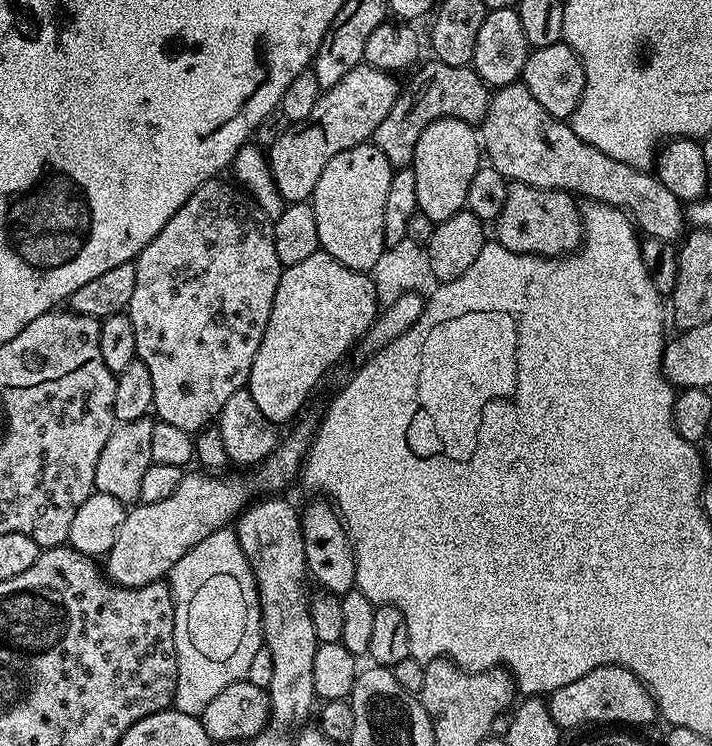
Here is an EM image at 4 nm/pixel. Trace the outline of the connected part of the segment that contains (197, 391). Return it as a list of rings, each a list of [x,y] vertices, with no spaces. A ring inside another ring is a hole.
[[[223,179],[208,180],[158,230],[151,240],[136,257],[136,277],[134,278],[134,295],[126,309],[126,315],[134,326],[134,342],[136,354],[141,362],[150,370],[150,382],[154,382],[154,402],[152,407],[155,415],[161,420],[170,422],[170,426],[178,426],[178,430],[186,430],[193,434],[209,427],[219,417],[222,406],[226,406],[230,394],[245,387],[250,374],[250,366],[254,366],[254,354],[258,354],[258,346],[262,346],[262,334],[266,334],[266,322],[270,322],[270,310],[274,306],[274,294],[278,290],[282,266],[278,262],[278,250],[274,250],[273,221],[263,212],[251,196],[231,183],[223,184]]]

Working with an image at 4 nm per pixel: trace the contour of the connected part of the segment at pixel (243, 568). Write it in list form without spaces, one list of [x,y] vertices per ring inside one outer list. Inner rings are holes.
[[[231,527],[217,528],[214,534],[202,538],[192,546],[192,549],[182,554],[182,558],[176,560],[176,565],[170,569],[170,587],[172,590],[172,601],[174,602],[174,646],[176,647],[176,699],[174,701],[175,711],[191,716],[199,716],[206,710],[210,698],[222,694],[226,686],[245,679],[250,670],[250,662],[254,654],[262,646],[262,633],[260,630],[260,595],[256,589],[256,579],[246,562],[246,554],[242,554],[242,546],[238,546],[238,538]]]

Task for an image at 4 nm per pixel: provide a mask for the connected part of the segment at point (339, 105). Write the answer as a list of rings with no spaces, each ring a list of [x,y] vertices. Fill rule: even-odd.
[[[366,63],[359,64],[346,78],[342,78],[333,88],[321,91],[318,102],[314,102],[314,110],[302,122],[289,123],[288,128],[274,144],[267,149],[268,165],[272,171],[274,182],[278,186],[278,194],[288,204],[303,204],[311,201],[314,186],[318,186],[318,178],[322,178],[322,170],[334,158],[334,154],[342,154],[342,150],[350,150],[350,146],[369,143],[378,130],[378,122],[390,114],[390,106],[394,106],[398,95],[397,77],[372,68]]]

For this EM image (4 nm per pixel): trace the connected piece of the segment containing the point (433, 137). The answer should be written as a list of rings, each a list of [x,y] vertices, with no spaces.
[[[458,118],[430,122],[416,143],[411,165],[418,181],[418,211],[437,225],[458,214],[468,203],[470,178],[482,167],[482,141],[477,129]]]

